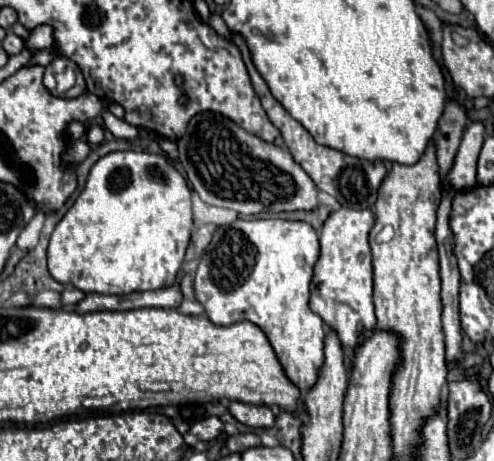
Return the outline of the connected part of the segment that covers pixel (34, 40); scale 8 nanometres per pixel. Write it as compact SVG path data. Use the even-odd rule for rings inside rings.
M43 24L43 26L33 28L29 40L25 42L25 46L27 46L27 48L35 48L35 50L51 48L51 46L53 46L53 30L51 30L51 26Z

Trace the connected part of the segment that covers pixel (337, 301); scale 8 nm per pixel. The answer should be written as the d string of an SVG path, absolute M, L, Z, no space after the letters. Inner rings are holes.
M339 208L329 214L319 234L319 260L313 270L309 306L323 322L337 330L345 348L355 348L363 338L371 336L375 326L373 312L373 266L369 248L369 230L375 224L371 210Z

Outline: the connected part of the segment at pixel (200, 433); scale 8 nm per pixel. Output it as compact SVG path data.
M211 416L211 418L195 422L189 432L195 434L199 440L213 440L223 432L223 422L217 416Z

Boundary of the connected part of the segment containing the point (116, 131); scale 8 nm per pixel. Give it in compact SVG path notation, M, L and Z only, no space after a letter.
M103 110L101 116L103 116L103 124L105 124L105 128L111 130L113 136L117 136L117 138L125 138L125 140L133 140L133 138L137 138L137 128L131 126L131 124L127 124L125 120L115 118L109 110Z

